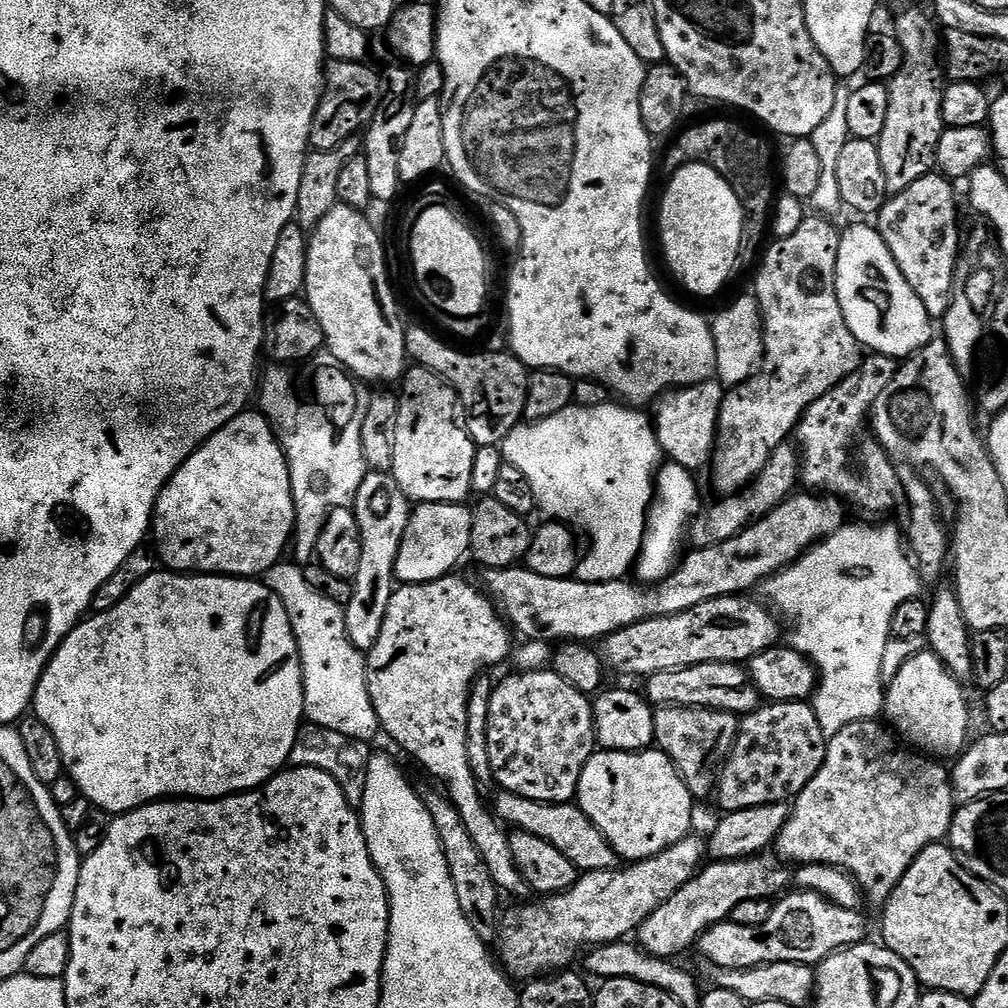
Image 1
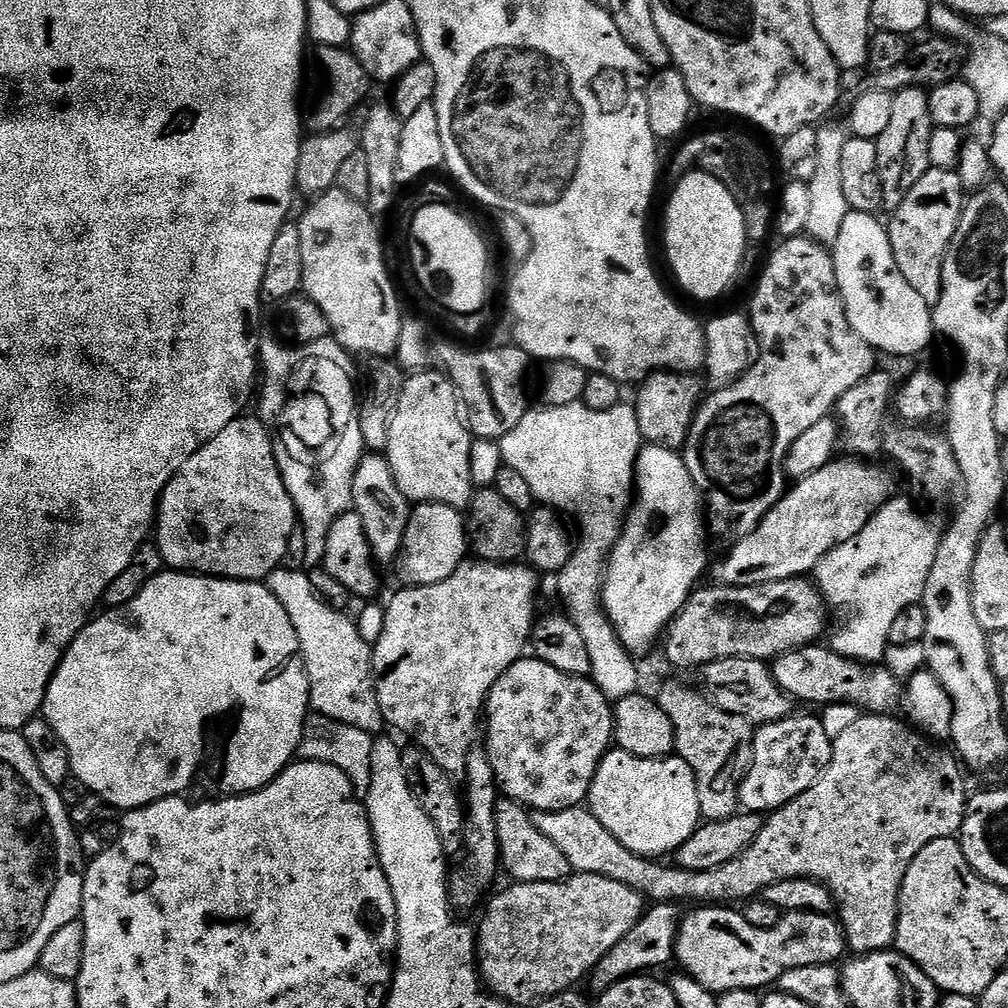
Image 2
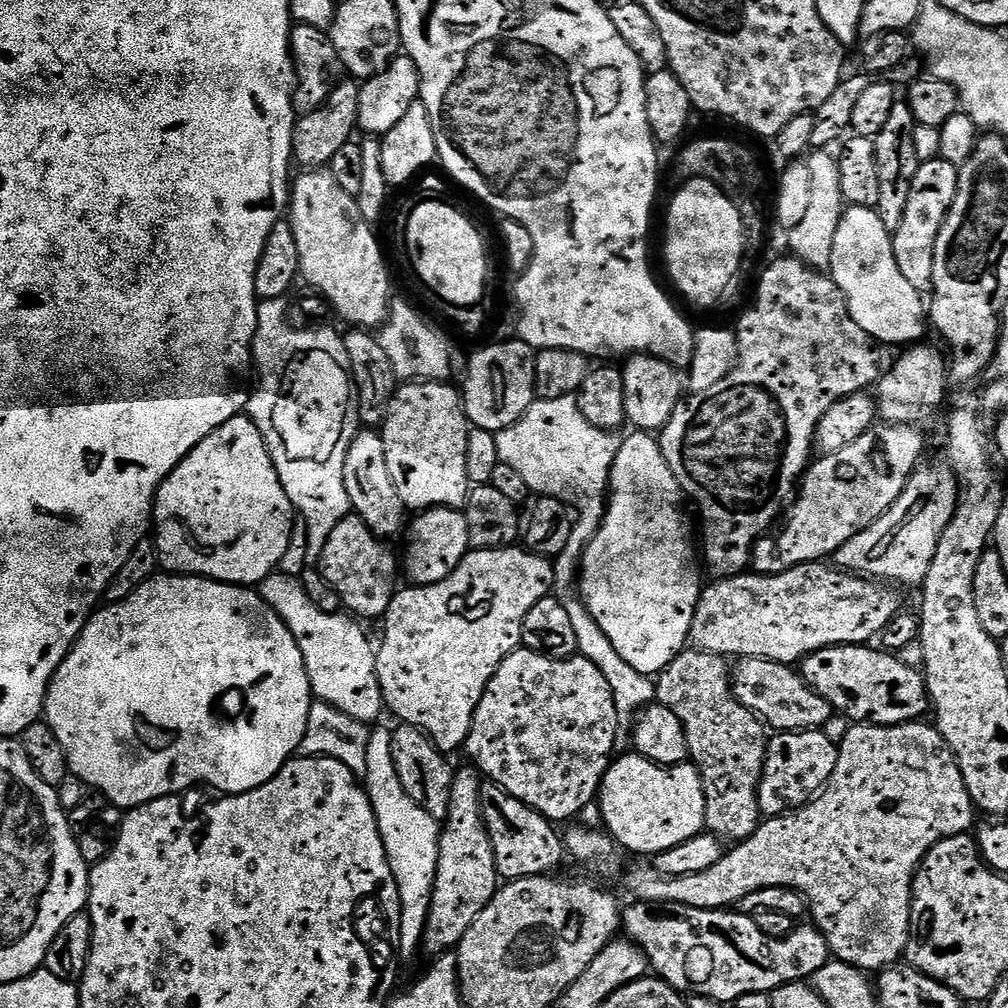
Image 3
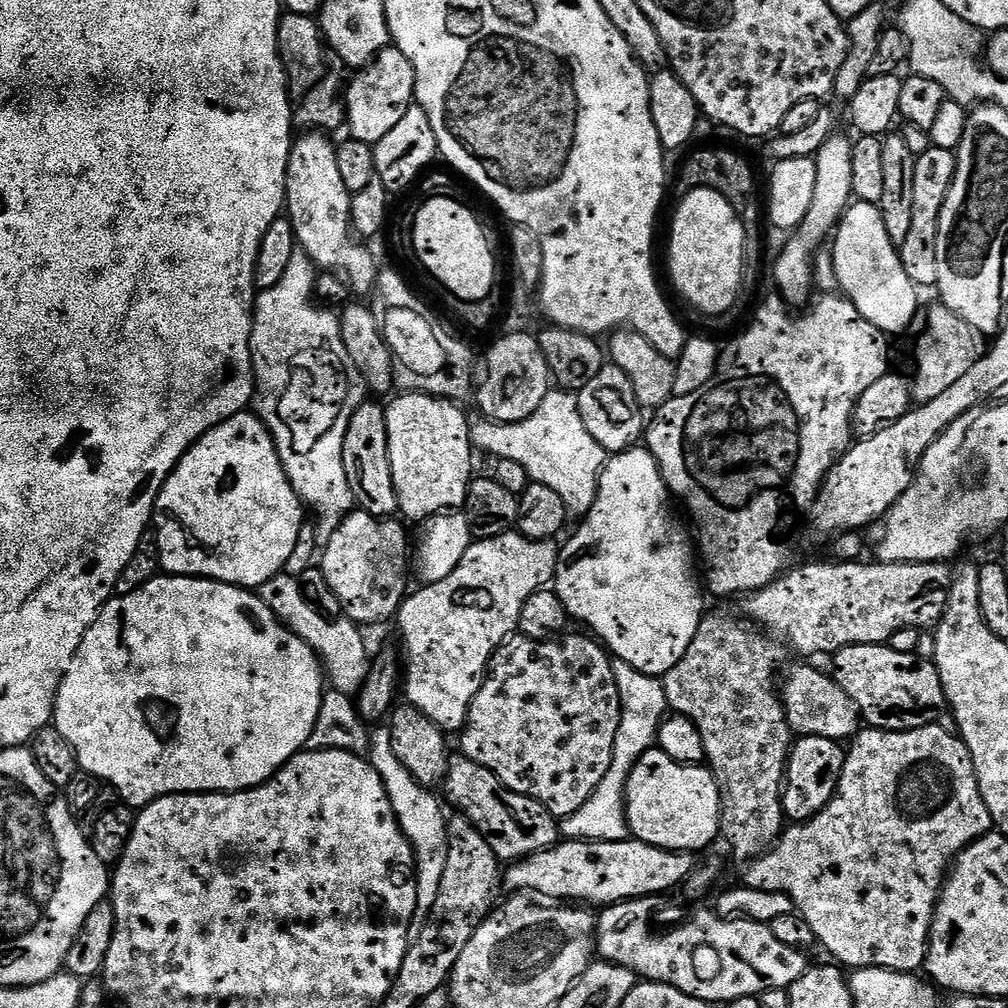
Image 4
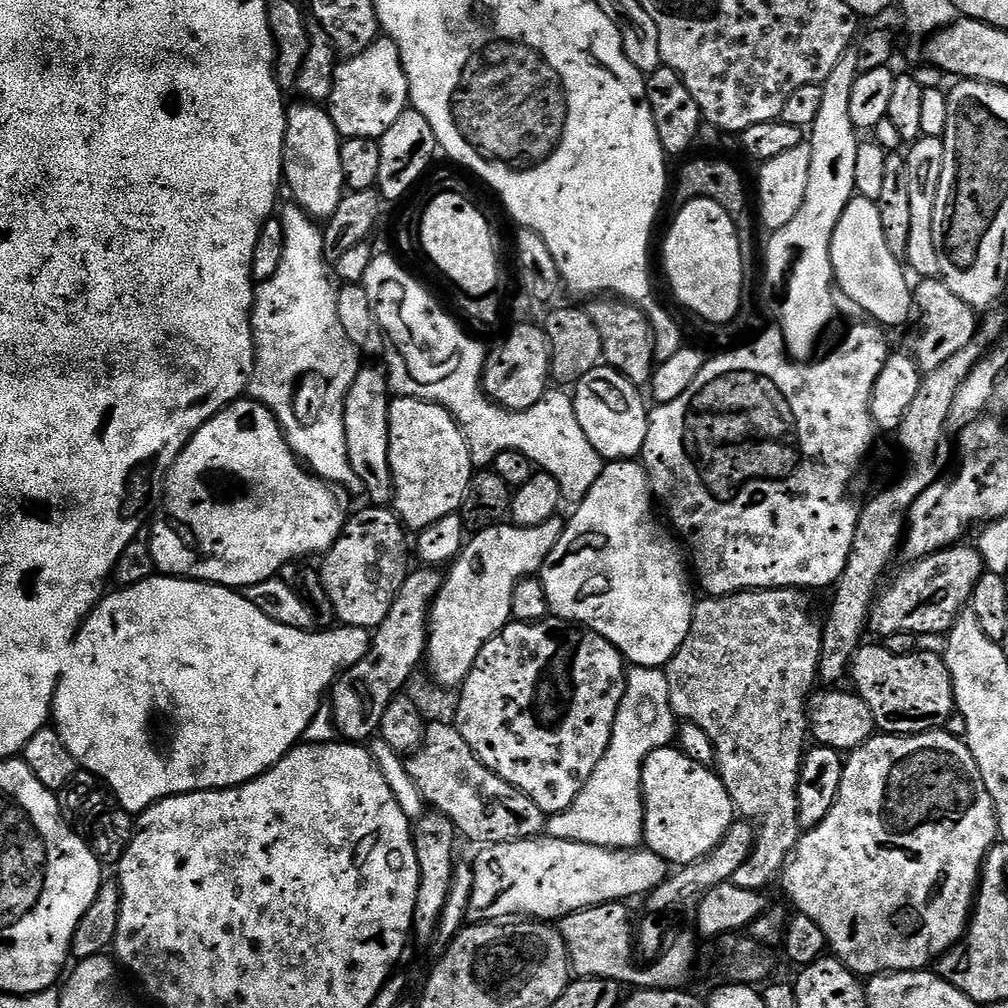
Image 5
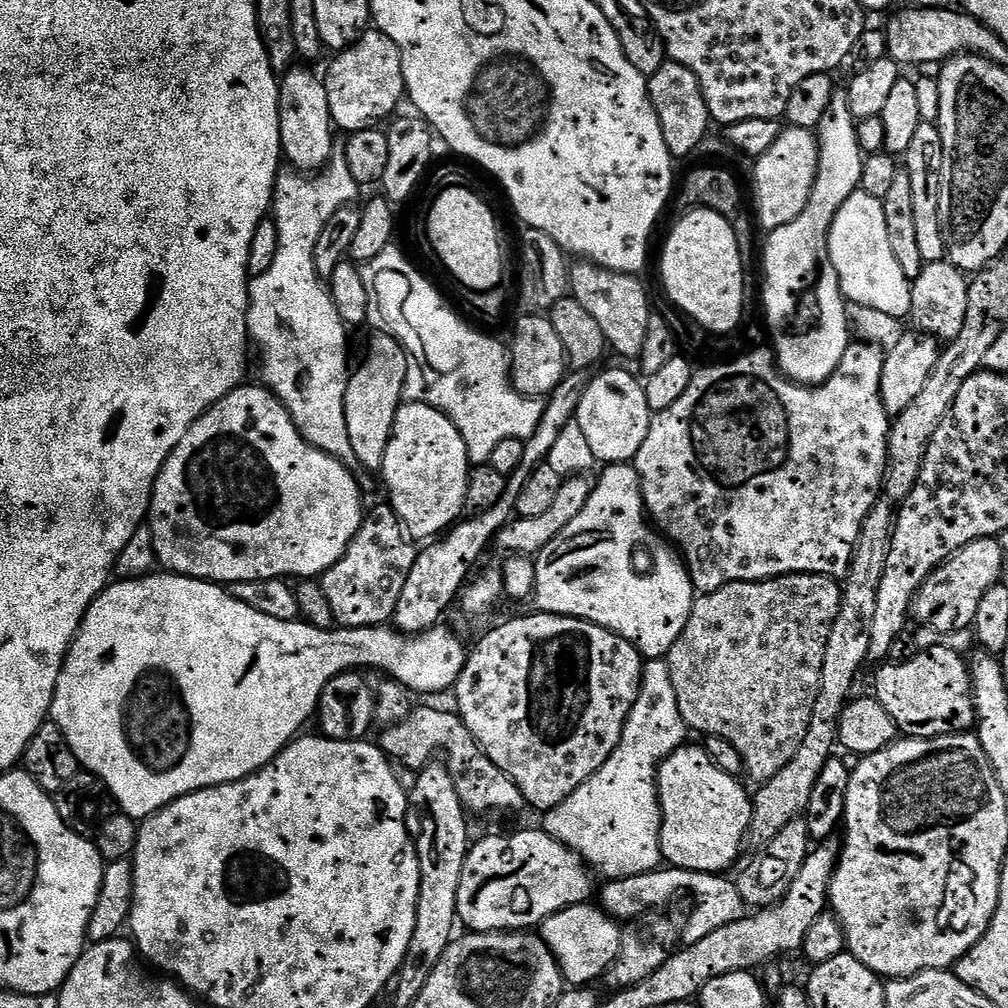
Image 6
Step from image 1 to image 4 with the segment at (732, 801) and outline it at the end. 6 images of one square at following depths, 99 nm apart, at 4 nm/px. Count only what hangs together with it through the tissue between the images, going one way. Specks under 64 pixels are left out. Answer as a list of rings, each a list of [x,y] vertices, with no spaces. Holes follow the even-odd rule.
[[[801,736],[788,754],[788,766],[784,773],[784,786],[780,801],[785,817],[799,822],[814,818],[834,798],[838,782],[842,778],[846,748],[843,743],[830,738]]]

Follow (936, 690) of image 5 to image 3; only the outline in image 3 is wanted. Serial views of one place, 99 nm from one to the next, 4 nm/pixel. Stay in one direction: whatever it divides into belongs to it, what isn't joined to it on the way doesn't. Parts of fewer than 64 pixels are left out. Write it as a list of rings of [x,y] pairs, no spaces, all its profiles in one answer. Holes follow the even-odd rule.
[[[839,644],[835,648],[823,648],[805,656],[798,670],[818,672],[822,662],[832,662],[832,682],[840,686],[840,694],[846,694],[844,702],[838,702],[835,711],[849,721],[858,724],[911,724],[919,721],[924,711],[929,711],[928,682],[919,667],[900,660],[899,655],[876,646],[863,644]]]

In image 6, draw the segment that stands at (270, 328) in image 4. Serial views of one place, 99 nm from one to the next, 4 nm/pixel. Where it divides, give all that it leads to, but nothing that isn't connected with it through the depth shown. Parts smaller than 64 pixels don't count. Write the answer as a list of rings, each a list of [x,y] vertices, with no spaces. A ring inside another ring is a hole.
[[[343,154],[333,155],[326,167],[317,174],[301,174],[296,170],[281,171],[276,178],[276,191],[272,194],[270,209],[278,226],[278,254],[274,254],[270,270],[266,270],[266,274],[251,277],[248,286],[248,335],[255,351],[256,348],[260,351],[263,387],[283,402],[298,430],[311,444],[343,462],[354,474],[361,471],[361,466],[354,454],[354,446],[350,446],[350,434],[346,430],[346,390],[350,375],[349,329],[334,306],[331,291],[316,273],[314,246],[318,246],[322,226],[330,222],[339,208],[351,205],[355,201],[352,199],[356,192],[358,185],[350,174],[350,166],[346,166]]]

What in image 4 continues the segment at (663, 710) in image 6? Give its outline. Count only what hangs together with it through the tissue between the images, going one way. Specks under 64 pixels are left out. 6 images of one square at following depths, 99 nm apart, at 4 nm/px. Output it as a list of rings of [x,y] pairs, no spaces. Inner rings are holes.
[[[613,659],[612,669],[620,695],[620,721],[618,734],[614,738],[612,761],[610,768],[606,770],[606,776],[602,778],[602,782],[598,782],[594,794],[590,794],[590,798],[586,798],[586,802],[582,802],[582,806],[578,806],[574,814],[559,821],[561,833],[569,840],[618,842],[629,839],[628,819],[624,809],[624,787],[628,784],[632,767],[640,761],[642,754],[646,754],[656,744],[660,724],[670,712],[663,679],[642,674],[634,670],[634,666],[617,659]]]

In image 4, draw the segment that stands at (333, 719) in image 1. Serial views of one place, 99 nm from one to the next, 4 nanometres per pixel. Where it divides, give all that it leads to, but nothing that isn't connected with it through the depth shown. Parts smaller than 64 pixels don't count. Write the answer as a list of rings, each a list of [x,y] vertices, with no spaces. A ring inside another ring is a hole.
[[[281,574],[266,581],[258,590],[260,601],[276,615],[285,628],[314,649],[320,658],[327,683],[335,691],[355,693],[370,663],[370,651],[364,645],[364,636],[360,633],[363,631],[350,619],[331,620],[318,614],[318,610],[314,610],[314,606],[310,606],[310,602],[306,602],[306,598],[300,593],[299,579],[295,575],[288,575]]]

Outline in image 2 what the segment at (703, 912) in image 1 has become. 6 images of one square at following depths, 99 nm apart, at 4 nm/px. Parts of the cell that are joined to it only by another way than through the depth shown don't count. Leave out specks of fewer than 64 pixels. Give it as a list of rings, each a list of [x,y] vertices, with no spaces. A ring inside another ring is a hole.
[[[660,902],[649,907],[641,916],[638,923],[614,946],[608,953],[596,963],[591,973],[590,981],[596,990],[603,990],[617,984],[628,976],[647,973],[648,968],[660,968],[663,964],[673,963],[676,954],[676,933],[682,923],[682,912],[672,902]],[[656,907],[656,908],[652,908]]]

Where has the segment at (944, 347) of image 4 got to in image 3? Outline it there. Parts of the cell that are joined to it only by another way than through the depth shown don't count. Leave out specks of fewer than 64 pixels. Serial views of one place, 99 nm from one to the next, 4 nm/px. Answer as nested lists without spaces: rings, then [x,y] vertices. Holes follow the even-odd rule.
[[[917,342],[905,347],[892,369],[885,371],[878,381],[878,412],[889,424],[911,424],[932,412],[944,400],[950,385],[950,364],[932,344]]]

